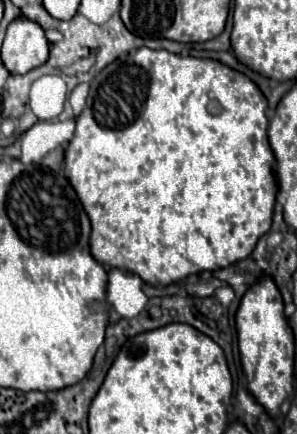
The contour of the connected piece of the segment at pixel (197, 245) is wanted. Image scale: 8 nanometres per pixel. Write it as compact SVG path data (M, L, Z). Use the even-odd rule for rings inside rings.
M140 47L128 53L126 59L116 59L106 69L102 69L90 83L90 95L86 99L86 107L82 115L76 117L76 131L70 145L66 147L66 157L64 157L64 175L68 177L84 211L92 221L92 235L90 235L92 255L108 267L136 273L144 283L150 285L178 283L190 275L224 269L236 261L246 259L254 251L256 241L270 231L274 201L278 193L278 181L274 175L274 153L266 133L268 129L266 107L268 107L266 97L246 75L232 71L226 65L210 59L182 57L170 51L154 51L148 47ZM216 77L224 77L224 81L220 81L218 87L212 85Z

